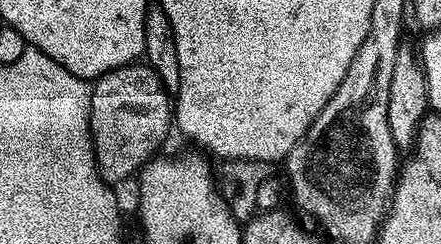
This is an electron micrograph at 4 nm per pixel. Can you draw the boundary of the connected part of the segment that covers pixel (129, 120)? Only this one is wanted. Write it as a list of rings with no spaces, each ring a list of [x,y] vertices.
[[[134,63],[112,69],[92,82],[91,128],[93,150],[101,178],[110,183],[125,181],[154,157],[169,137],[175,109],[169,106],[170,90],[147,63]]]

